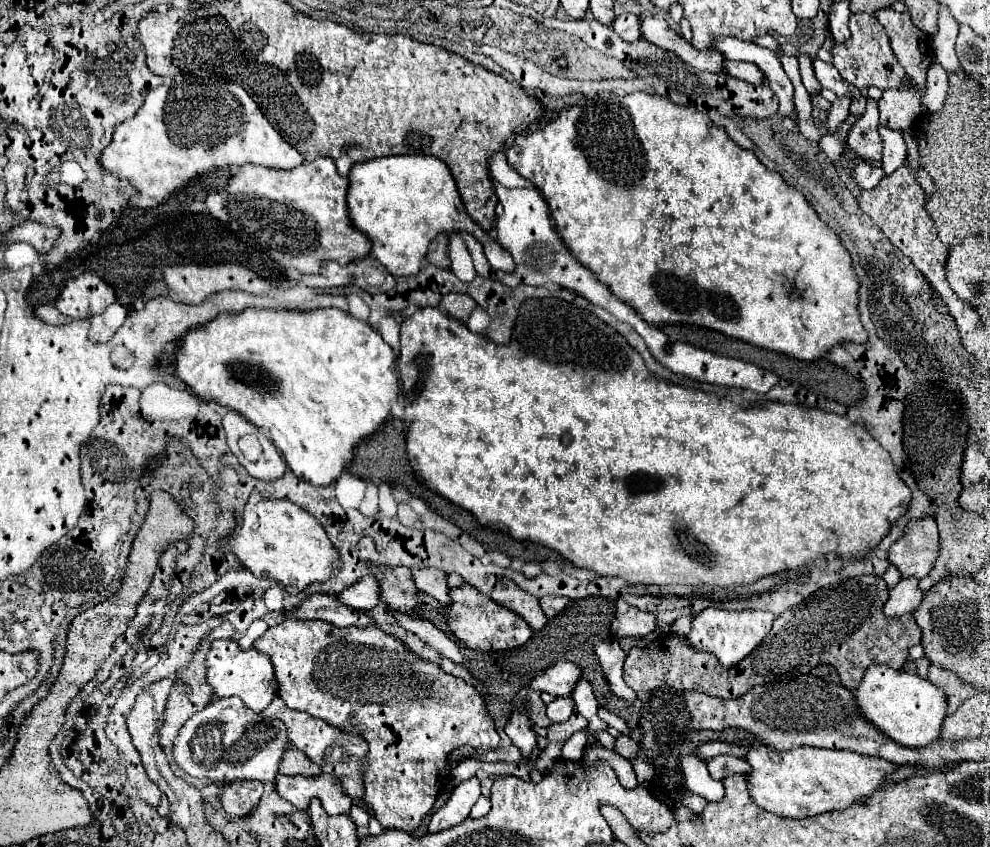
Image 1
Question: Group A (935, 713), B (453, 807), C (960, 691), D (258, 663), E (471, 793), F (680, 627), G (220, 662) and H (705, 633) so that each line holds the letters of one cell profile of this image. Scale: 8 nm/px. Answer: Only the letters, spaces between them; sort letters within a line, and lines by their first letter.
A
B E
C
D G
F
H

